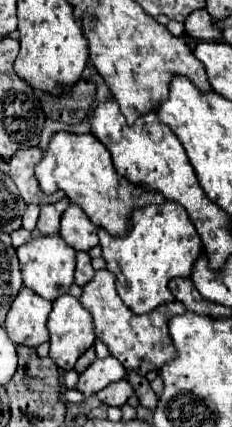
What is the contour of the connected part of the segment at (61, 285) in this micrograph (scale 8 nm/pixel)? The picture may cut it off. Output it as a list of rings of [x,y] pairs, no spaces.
[[[59,235],[53,237],[33,237],[29,243],[17,249],[21,275],[25,287],[47,301],[55,301],[59,295],[65,295],[73,285],[73,271],[75,271],[75,249],[69,249]]]

